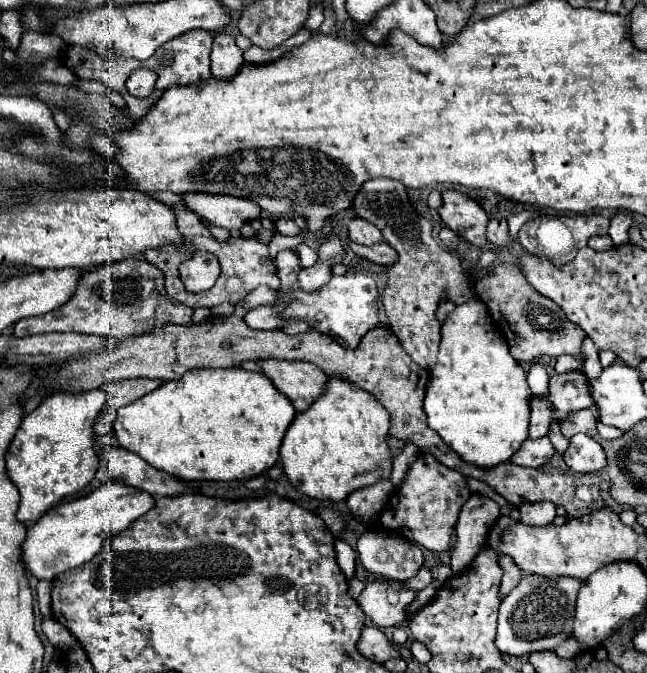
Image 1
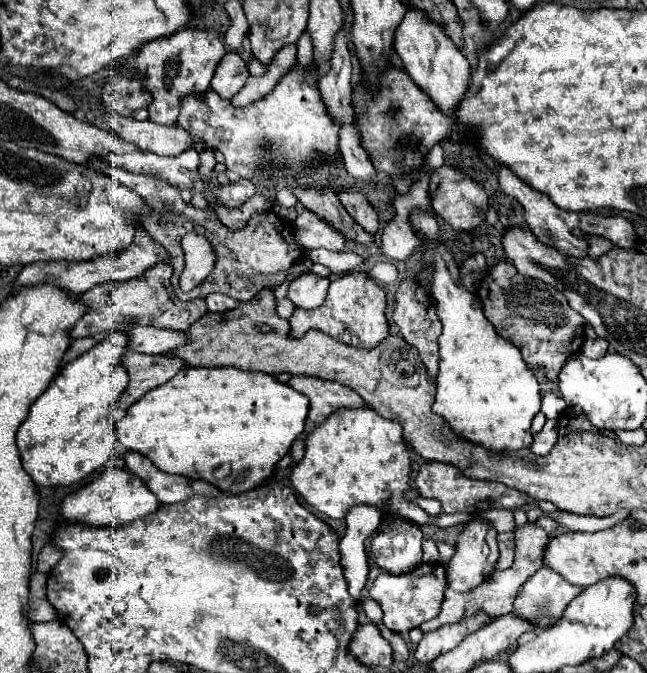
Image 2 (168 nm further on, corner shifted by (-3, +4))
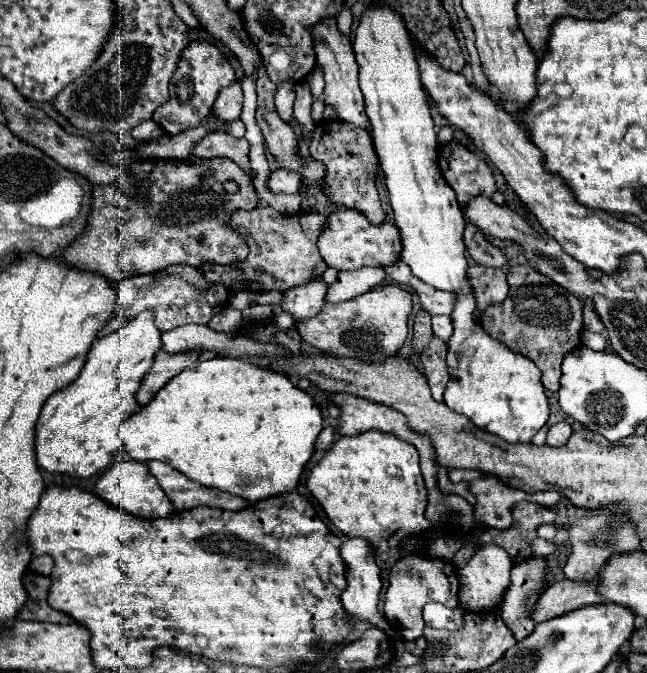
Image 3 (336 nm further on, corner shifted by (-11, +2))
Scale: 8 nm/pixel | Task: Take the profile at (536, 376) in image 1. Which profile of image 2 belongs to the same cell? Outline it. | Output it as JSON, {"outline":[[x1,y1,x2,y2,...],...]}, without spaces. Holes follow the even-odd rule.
{"outline":[[543,394,543,406,541,406,541,412,549,418,549,420,555,420,559,418,559,414,565,410,565,402,559,398,559,394]]}

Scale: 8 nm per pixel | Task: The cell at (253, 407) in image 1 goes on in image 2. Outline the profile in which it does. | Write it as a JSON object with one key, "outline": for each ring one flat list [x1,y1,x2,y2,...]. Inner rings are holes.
{"outline":[[185,366,181,372,177,372,171,380,167,380,165,384,153,388,151,392,147,392,139,402,135,402,127,414,117,422,117,440,131,452,139,452,143,456,147,456,159,470,169,472,169,474,179,474,185,478,195,478,195,480,207,480,209,484,231,492,231,494,241,494,247,490,253,490,255,486,259,486,265,478,269,478,275,468,277,462,291,450,293,442,303,434,305,430,305,420,307,420,307,408,309,408,309,400,307,396,299,394,297,390,293,390,289,384,279,382,275,376,265,374,265,372,245,372,239,368,191,368]]}

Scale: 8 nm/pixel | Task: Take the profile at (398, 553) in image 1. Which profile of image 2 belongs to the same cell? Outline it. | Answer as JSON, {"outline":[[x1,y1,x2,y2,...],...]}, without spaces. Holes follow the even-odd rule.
{"outline":[[389,518,373,538,373,556,379,568,391,574,411,572,421,564,423,532,417,524,405,518]]}

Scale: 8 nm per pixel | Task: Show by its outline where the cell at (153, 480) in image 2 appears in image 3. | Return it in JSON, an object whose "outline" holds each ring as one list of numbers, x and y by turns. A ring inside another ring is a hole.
{"outline":[[149,460,145,464,147,470,159,480,159,486,163,488,175,510,189,510,199,504,223,510,241,510,247,506,247,500,243,500,241,496,201,486,167,464,161,464,157,460]]}

